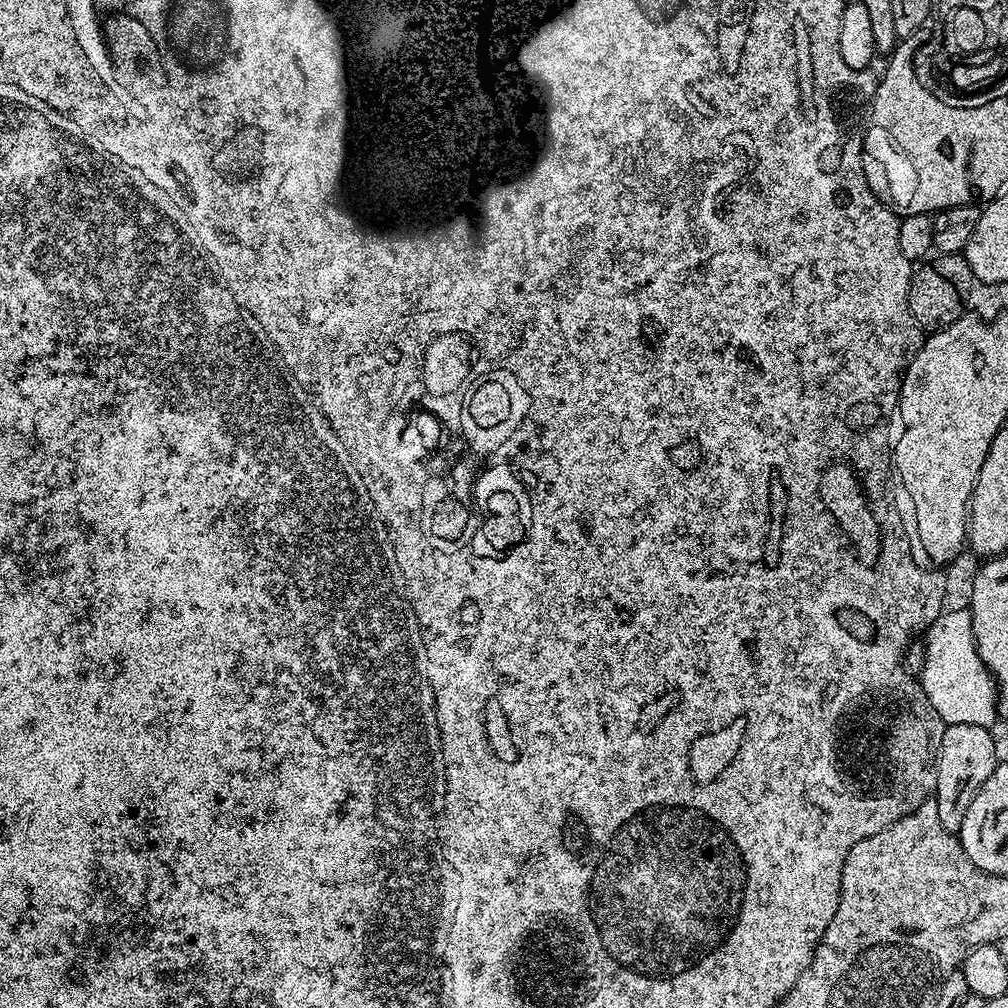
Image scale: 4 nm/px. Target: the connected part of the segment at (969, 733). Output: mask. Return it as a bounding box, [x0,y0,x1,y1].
[934,724,998,833]

